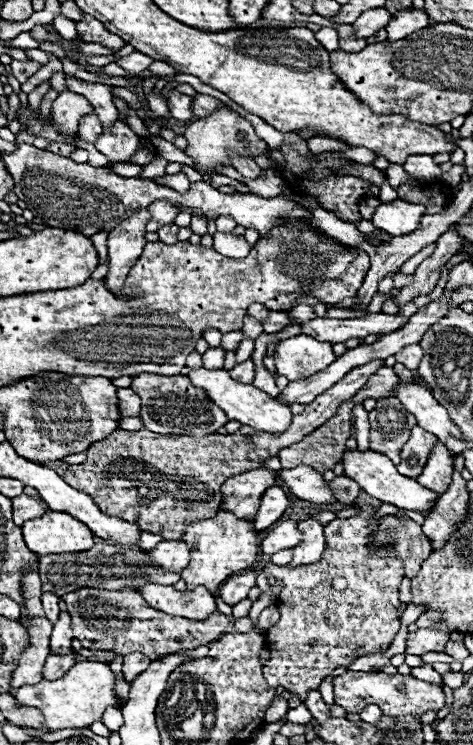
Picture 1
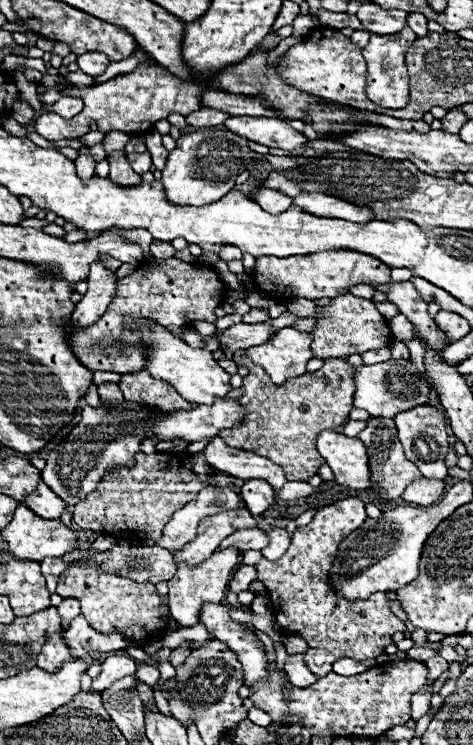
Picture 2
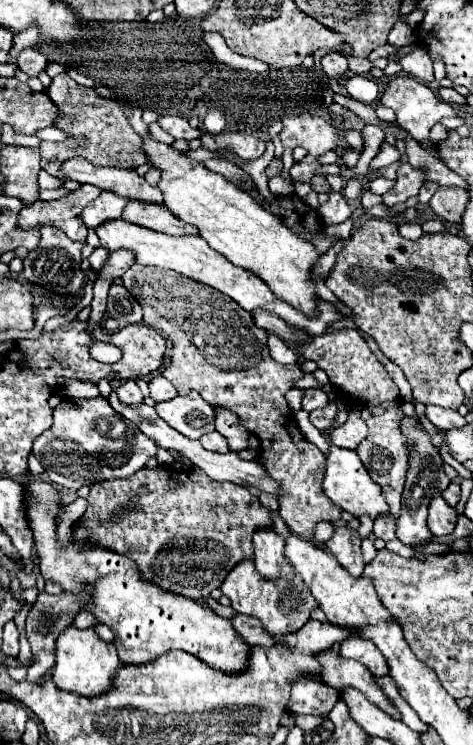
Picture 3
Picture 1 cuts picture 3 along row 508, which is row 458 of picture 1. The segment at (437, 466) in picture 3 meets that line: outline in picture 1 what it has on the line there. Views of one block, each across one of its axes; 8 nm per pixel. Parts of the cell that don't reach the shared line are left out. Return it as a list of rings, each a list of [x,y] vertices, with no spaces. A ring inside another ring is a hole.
[[[420,426],[412,428],[410,440],[404,444],[402,460],[398,464],[398,470],[402,472],[402,476],[412,476],[412,478],[420,476],[434,442],[436,442],[436,436],[432,436],[430,432],[422,430]]]

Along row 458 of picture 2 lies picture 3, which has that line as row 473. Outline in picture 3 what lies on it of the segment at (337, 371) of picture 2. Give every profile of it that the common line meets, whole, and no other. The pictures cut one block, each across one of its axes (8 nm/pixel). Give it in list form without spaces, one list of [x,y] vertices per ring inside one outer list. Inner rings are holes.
[[[134,264],[122,280],[128,292],[140,302],[144,322],[160,330],[166,340],[170,338],[174,352],[172,364],[162,376],[174,384],[180,396],[196,390],[210,406],[228,408],[240,418],[242,426],[262,440],[262,466],[290,492],[280,498],[280,516],[290,532],[312,540],[318,522],[338,520],[340,508],[320,486],[326,458],[302,436],[284,398],[292,388],[292,382],[304,374],[296,364],[284,366],[270,358],[266,344],[268,332],[256,328],[252,314],[218,290],[192,282],[172,270]]]

